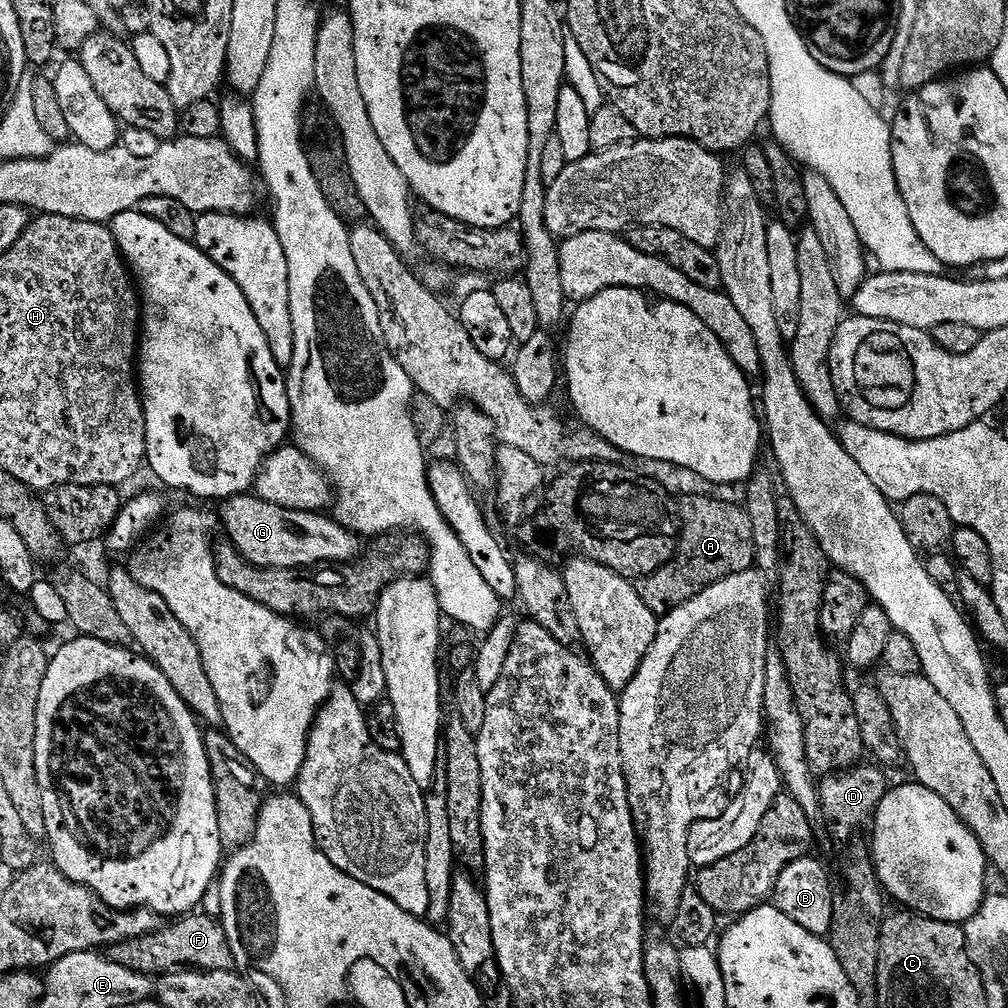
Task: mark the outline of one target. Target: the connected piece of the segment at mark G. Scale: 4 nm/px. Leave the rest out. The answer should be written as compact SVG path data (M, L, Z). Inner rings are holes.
M255 494L231 496L219 507L218 520L228 535L227 543L233 544L248 564L259 568L335 566L350 564L362 555L361 537L324 512L286 510L286 506L274 506Z

